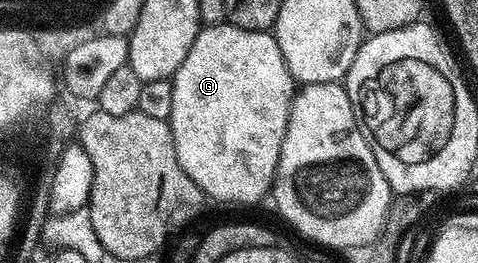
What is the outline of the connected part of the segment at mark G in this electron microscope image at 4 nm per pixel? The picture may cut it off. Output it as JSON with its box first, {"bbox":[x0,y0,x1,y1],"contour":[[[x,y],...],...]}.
{"bbox":[169,23,297,205],"contour":[[[230,23],[200,28],[171,86],[173,111],[169,124],[177,159],[185,175],[189,175],[189,179],[193,179],[210,200],[212,197],[231,205],[255,205],[266,193],[268,196],[275,184],[281,143],[291,114],[291,98],[297,92],[297,82],[274,36],[270,32],[245,31]]]}

